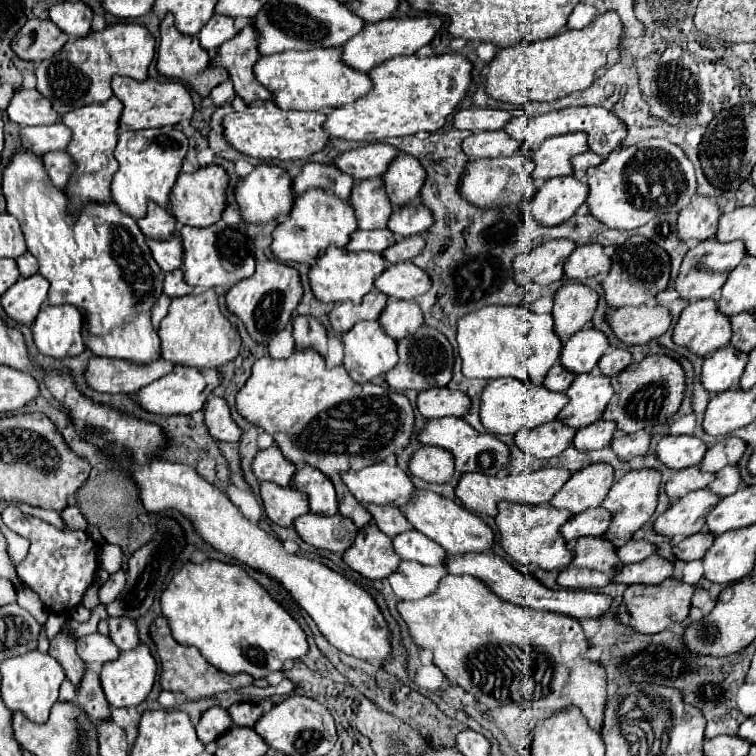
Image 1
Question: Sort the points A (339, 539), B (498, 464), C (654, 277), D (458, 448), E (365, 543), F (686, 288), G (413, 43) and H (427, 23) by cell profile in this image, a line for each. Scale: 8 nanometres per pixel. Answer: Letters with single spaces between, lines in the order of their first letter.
A
B D
C
E
F
G H

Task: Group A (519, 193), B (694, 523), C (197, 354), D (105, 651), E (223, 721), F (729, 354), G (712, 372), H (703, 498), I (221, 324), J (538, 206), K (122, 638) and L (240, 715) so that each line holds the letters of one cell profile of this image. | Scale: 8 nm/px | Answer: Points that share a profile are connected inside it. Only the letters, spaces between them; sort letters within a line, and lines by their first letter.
A
B H
C I
D
E
F G
J
K
L

